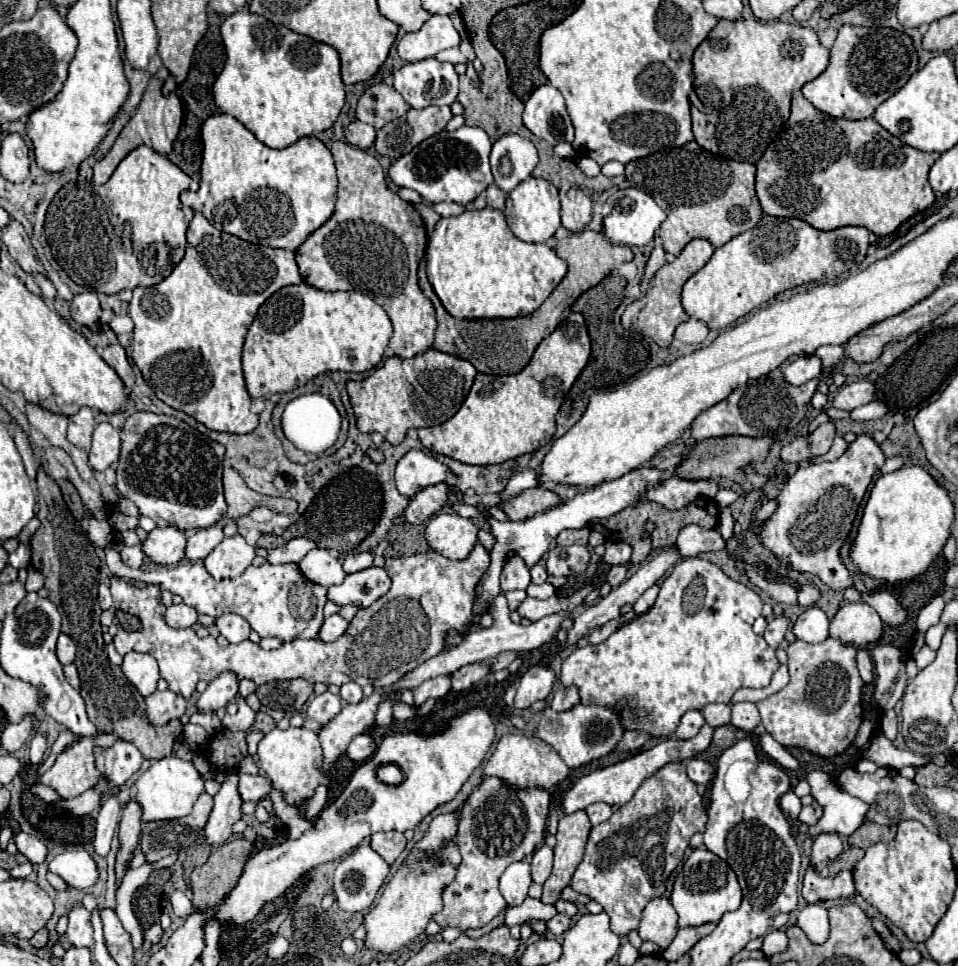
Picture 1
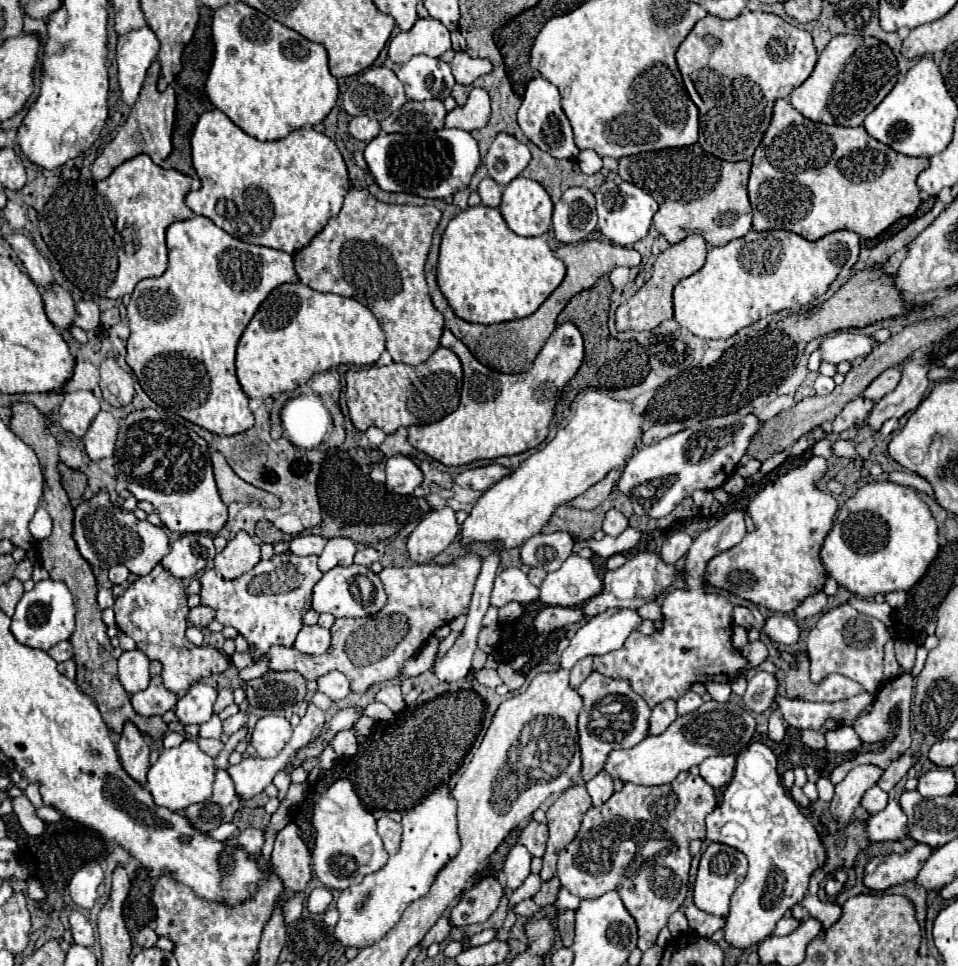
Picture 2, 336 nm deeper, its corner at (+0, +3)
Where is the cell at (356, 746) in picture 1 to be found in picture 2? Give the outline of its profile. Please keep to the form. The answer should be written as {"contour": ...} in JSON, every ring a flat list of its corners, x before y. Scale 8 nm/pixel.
{"contour":[[339,731,331,745,339,757,351,757,357,753,357,737,353,731]]}

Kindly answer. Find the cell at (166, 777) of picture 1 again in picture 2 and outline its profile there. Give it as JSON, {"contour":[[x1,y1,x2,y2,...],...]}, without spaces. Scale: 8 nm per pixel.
{"contour":[[185,739,179,747,165,749,159,755,157,763,149,767,145,787,153,795,153,799,159,807,167,807,167,809,173,809,173,811,183,811,185,807,189,807,193,803,207,801,211,797,213,781,215,781,213,759,199,749,197,741]]}

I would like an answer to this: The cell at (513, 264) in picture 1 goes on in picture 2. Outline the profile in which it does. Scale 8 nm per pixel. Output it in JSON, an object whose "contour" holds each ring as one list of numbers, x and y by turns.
{"contour":[[485,205,467,207,455,219,449,221,449,225,443,233,439,265,437,265,437,283,439,283,439,289,445,295,447,303,451,305,453,313,469,323,493,325,493,323,529,317,557,289,557,285,563,281,563,277,565,277,565,265,563,265,563,261,559,261,553,255,547,241,543,237,515,235,507,227,499,209,485,207]]}

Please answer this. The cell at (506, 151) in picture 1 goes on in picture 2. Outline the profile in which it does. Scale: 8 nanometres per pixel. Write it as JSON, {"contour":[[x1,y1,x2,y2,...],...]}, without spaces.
{"contour":[[499,133,495,141,489,147,489,153,485,157,485,165,489,169,489,175,499,183,507,185,511,183,531,161,531,153,527,145,519,143,515,137,507,133]]}

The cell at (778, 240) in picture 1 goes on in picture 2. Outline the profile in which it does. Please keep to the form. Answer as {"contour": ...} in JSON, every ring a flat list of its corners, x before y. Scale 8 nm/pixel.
{"contour":[[749,231,749,233,747,233,745,237,741,237,741,239,733,239,733,241,729,241,729,243,723,245,723,247,713,247,713,249,709,249,709,251,707,251,707,263,705,263,695,275,691,275,691,277,687,277,687,279,681,279,681,281,675,285,675,291,673,291,675,321,677,321,681,327,689,329,693,335,701,337,701,339,729,339,729,337,733,337,739,329,749,327,751,323,763,319,765,315,773,315,773,313,777,313,777,311,781,311,781,309,797,309,797,307,803,307,803,305,813,303,817,297,821,297,821,295,829,289,829,285,835,281,835,277,839,275,841,267,845,265,845,261,847,261,849,257,851,257,851,265,857,263,857,257,859,257,859,235,853,233,853,231,835,231,835,233,825,235,823,239,817,239,817,241,807,241,807,239,803,239,803,237,799,237,799,235,795,235,795,233,791,233,791,231,763,231,763,233]]}

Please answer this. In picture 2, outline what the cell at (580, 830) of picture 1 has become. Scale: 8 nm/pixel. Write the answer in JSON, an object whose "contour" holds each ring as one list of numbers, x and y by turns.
{"contour":[[583,785,569,787,561,797,547,809,547,827,549,827,549,841,547,851,543,855,543,869,541,881,547,881,557,871,557,855,559,851,571,843,579,831,583,813,591,807,589,793]]}

